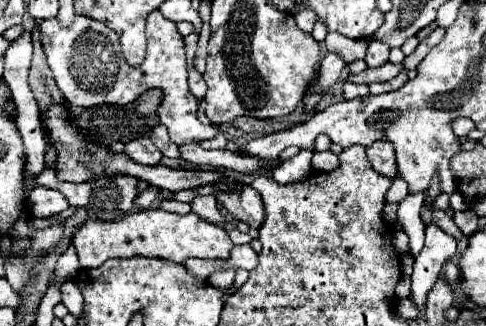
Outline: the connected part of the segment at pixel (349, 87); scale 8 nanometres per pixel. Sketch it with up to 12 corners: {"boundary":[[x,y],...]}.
{"boundary":[[343,84],[343,98],[351,100],[369,94],[367,86]]}

